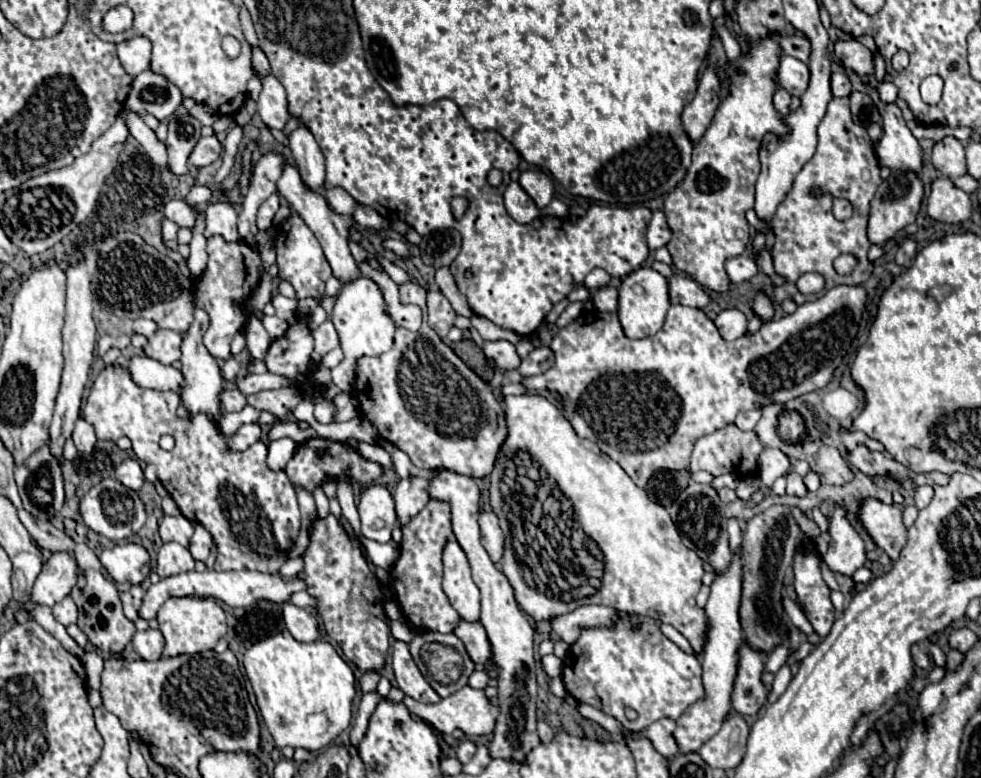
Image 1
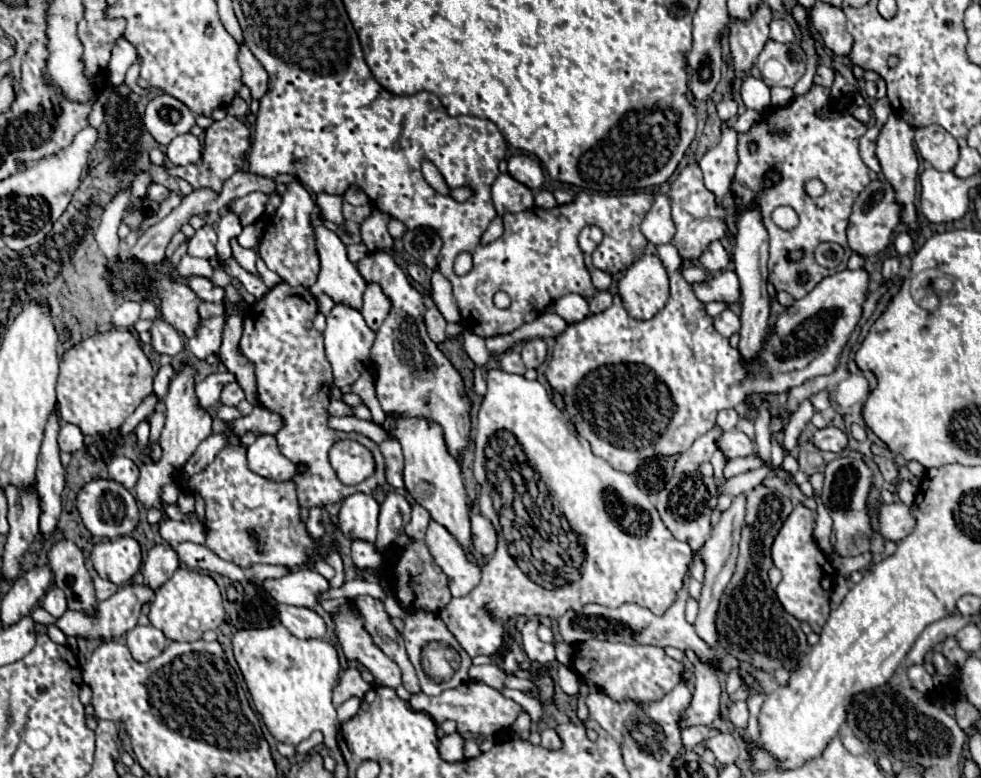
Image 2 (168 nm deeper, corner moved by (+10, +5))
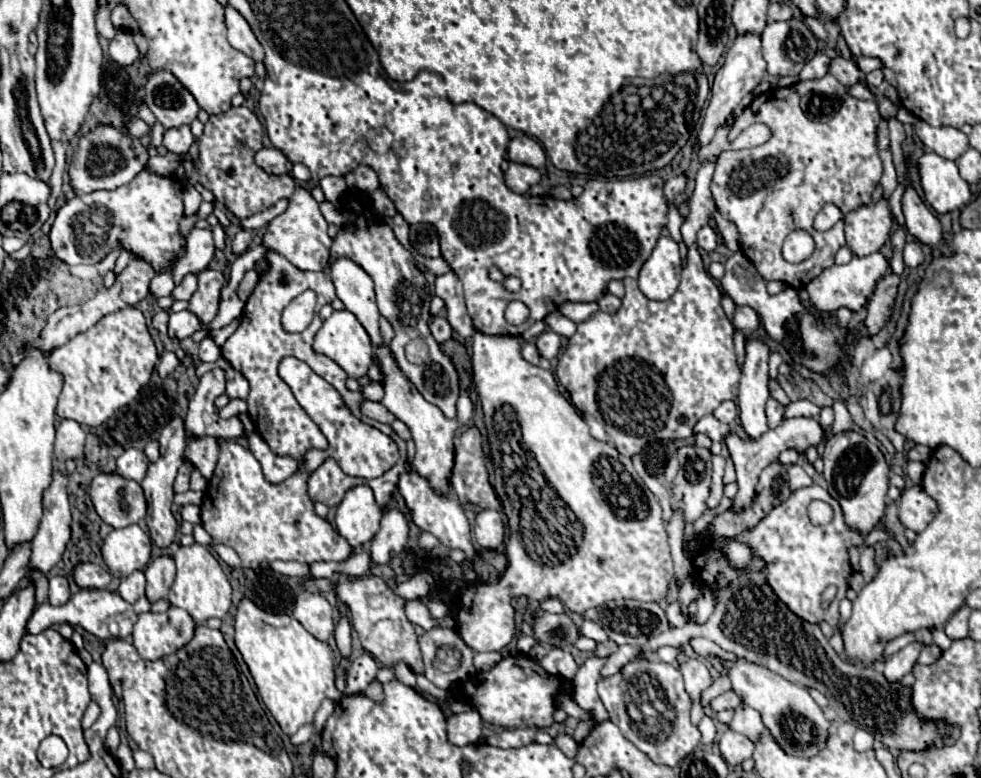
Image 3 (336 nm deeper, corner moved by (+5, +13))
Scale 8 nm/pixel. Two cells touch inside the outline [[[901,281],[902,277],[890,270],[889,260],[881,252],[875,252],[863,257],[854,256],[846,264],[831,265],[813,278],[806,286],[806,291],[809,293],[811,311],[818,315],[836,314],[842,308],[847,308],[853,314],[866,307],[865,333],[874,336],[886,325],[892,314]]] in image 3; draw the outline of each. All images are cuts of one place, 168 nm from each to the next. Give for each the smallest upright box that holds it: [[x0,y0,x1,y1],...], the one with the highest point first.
[[806,252,890,315],[865,270,902,336]]

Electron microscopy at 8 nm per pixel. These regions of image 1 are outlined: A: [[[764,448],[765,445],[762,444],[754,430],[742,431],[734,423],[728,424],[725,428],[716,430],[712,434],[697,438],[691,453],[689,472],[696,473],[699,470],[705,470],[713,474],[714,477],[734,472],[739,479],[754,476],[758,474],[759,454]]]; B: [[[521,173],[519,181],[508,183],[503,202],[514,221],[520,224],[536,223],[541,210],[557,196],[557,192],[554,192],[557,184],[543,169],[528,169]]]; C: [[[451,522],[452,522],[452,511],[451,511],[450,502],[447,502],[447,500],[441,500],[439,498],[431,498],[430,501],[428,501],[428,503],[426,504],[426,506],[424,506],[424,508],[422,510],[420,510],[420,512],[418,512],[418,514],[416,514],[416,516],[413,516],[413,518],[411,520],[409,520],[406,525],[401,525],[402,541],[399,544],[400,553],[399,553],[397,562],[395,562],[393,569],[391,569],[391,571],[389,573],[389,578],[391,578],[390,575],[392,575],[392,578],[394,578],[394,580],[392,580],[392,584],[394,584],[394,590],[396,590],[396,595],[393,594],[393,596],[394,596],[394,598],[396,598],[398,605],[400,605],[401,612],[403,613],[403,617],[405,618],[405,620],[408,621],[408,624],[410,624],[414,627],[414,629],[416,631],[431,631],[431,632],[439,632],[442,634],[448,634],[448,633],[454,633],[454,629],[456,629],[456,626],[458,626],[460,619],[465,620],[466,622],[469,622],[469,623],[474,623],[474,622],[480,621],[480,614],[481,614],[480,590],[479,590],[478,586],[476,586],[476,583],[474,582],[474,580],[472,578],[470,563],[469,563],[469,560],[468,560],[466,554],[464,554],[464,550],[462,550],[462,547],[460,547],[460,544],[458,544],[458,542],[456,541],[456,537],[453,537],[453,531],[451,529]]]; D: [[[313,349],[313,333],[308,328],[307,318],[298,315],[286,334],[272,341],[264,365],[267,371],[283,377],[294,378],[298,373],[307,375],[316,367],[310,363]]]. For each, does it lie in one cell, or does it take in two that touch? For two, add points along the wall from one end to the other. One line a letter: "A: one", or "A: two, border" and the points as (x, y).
A: one
B: two, border (519, 181), (519, 185), (540, 211)
C: two, border (452, 537), (447, 540), (442, 550), (441, 586), (449, 604), (460, 618)
D: one

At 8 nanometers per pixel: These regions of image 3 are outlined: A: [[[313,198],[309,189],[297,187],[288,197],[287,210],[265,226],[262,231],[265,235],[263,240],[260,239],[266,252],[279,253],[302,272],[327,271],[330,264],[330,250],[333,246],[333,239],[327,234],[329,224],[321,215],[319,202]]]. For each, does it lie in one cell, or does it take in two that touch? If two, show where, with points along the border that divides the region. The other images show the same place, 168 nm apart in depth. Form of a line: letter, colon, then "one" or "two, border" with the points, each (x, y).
A: one

